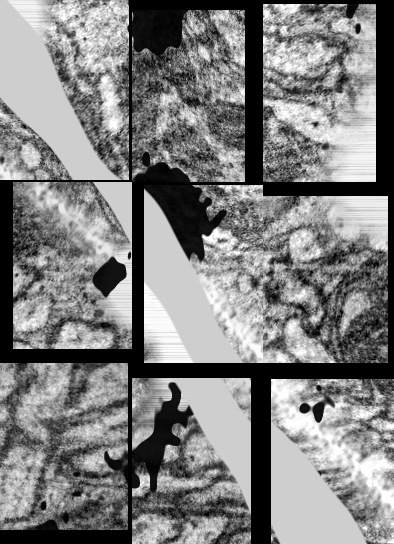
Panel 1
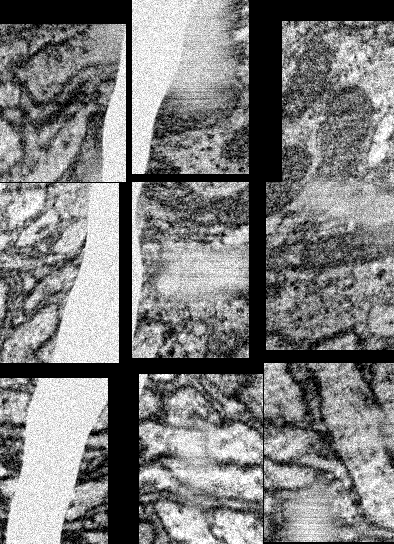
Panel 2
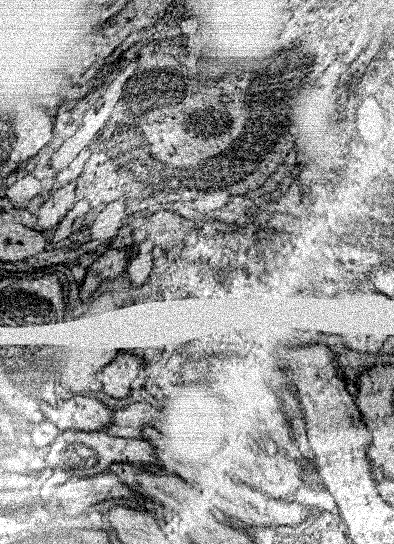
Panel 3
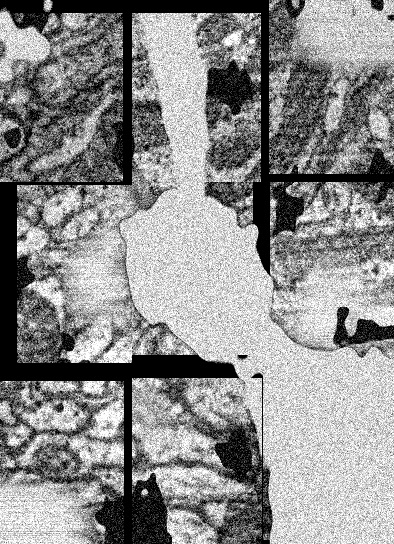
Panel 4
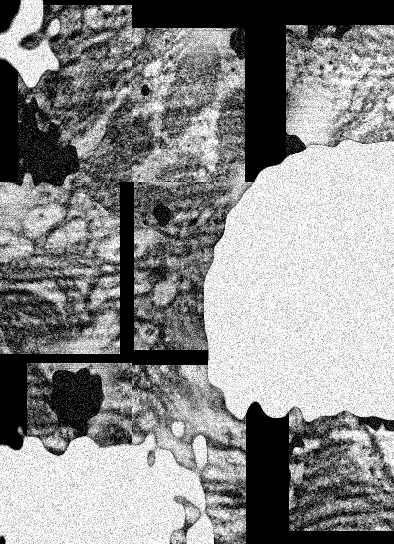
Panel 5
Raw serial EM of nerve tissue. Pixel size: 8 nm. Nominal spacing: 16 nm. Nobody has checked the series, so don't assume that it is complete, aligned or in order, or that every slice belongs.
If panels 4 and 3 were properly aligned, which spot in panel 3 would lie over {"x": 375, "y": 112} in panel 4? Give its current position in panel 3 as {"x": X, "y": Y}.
{"x": 369, "y": 102}

